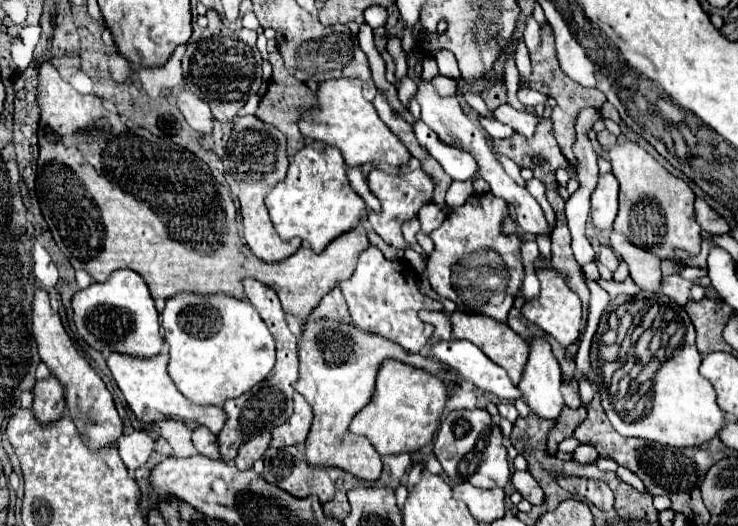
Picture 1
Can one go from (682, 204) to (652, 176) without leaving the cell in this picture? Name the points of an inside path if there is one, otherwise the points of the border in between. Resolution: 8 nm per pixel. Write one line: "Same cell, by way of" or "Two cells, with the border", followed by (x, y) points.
Same cell, by way of (666, 195)

